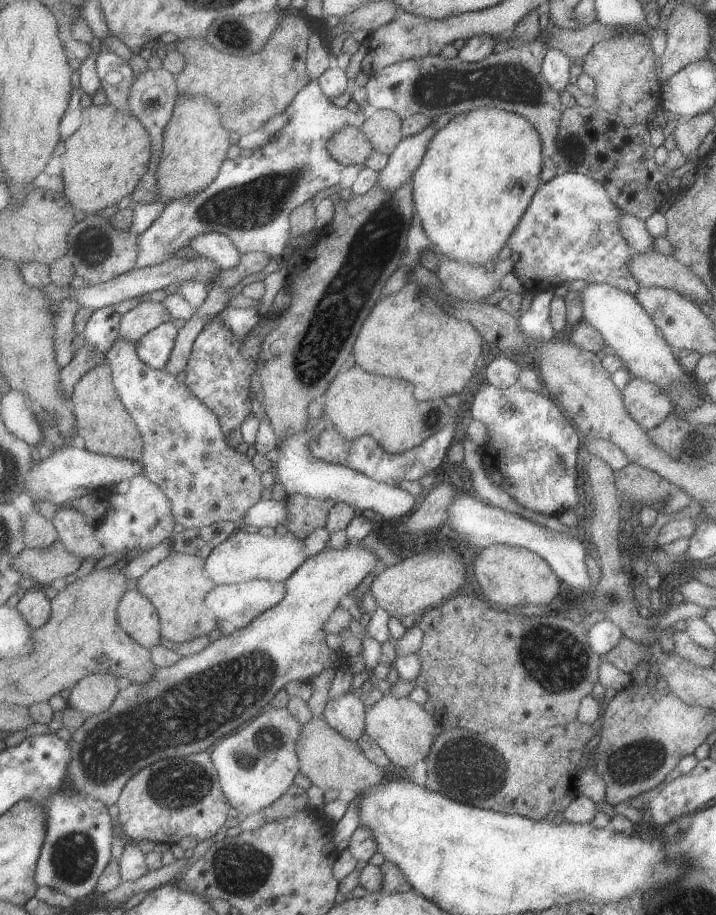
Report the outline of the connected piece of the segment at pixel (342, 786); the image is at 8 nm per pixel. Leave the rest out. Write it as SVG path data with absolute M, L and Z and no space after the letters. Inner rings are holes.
M312 717L302 725L299 738L295 742L295 753L298 757L298 772L306 776L311 785L322 791L350 790L357 794L384 780L382 768L369 762L361 754L355 741L343 738L337 730L330 728L322 717Z

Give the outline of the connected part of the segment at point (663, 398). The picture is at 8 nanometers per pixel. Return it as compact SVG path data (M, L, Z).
M631 376L620 394L629 416L645 431L658 426L674 408L665 393L643 378Z

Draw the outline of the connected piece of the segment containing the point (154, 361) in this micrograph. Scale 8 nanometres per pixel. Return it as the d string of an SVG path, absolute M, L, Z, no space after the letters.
M171 321L159 324L141 336L135 344L137 357L150 368L164 369L177 334L178 330Z

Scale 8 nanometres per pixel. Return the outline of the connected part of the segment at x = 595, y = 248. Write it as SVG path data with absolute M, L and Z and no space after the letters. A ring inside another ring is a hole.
M573 172L556 175L533 194L519 224L513 228L511 236L505 242L505 246L511 248L511 253L519 254L512 273L524 290L533 296L537 292L555 289L563 283L578 279L603 282L634 295L639 290L639 284L635 282L633 274L627 272L627 260L633 252L619 232L619 216L621 210L613 204L603 184L599 184L597 180Z

